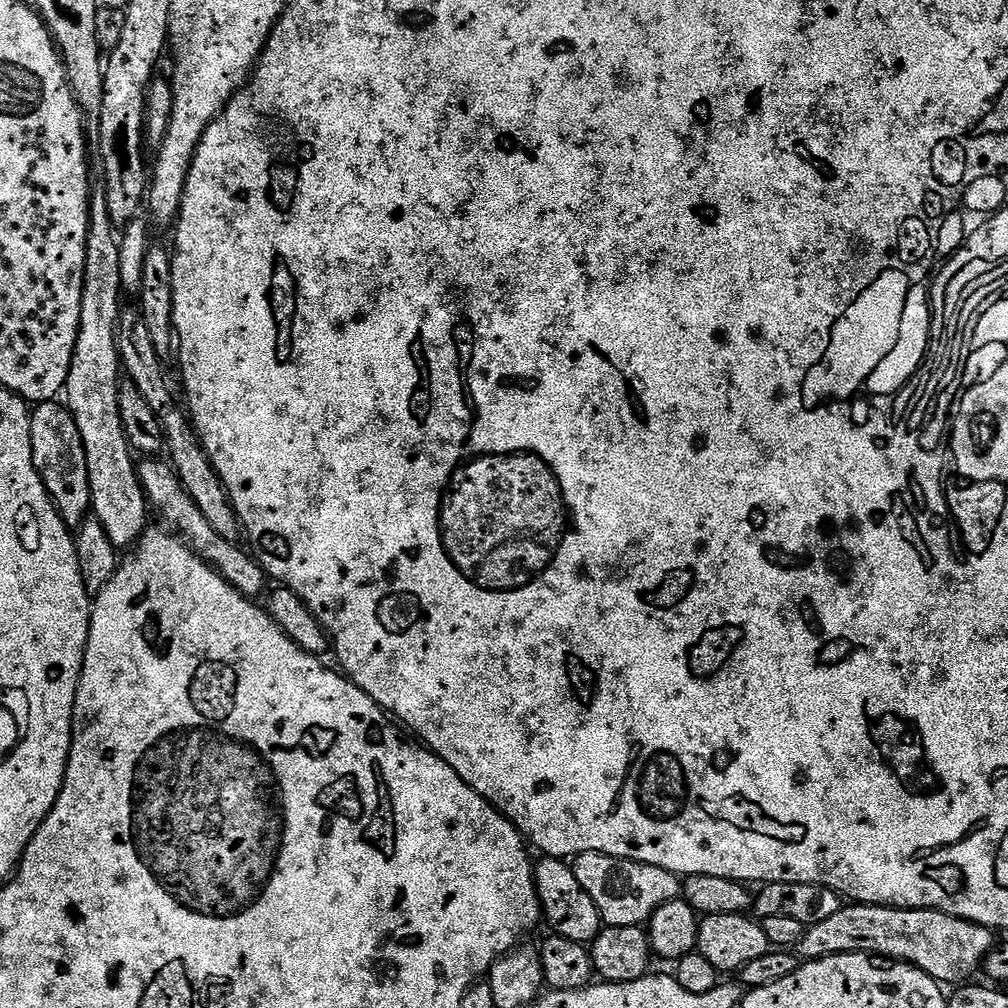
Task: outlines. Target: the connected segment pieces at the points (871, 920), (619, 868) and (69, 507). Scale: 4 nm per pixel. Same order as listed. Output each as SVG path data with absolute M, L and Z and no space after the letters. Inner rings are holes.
M848 906L841 910L834 918L828 920L824 924L815 925L805 935L804 939L800 941L798 945L798 951L805 957L805 961L811 962L813 960L824 960L828 956L871 956L873 958L879 958L884 962L899 962L902 964L912 964L918 970L922 970L930 978L934 978L937 984L941 986L949 986L948 984L956 984L955 986L964 986L969 983L968 980L976 971L981 971L982 965L987 961L990 953L993 951L994 945L992 945L992 936L994 937L993 929L979 928L978 925L972 924L969 920L959 920L953 916L941 916L938 912L930 912L927 910L901 910L898 908L877 908L875 906Z
M586 855L575 857L574 869L582 889L594 900L595 906L600 911L603 923L612 930L638 928L647 925L660 908L679 901L682 896L681 877L654 866L635 864L629 860L615 860L609 856Z
M60 402L35 405L30 415L32 453L38 474L46 490L52 495L60 517L66 521L69 528L79 529L92 512L92 491L90 470L86 462L86 446L82 442L82 434L78 434L78 422L74 422L71 412Z

